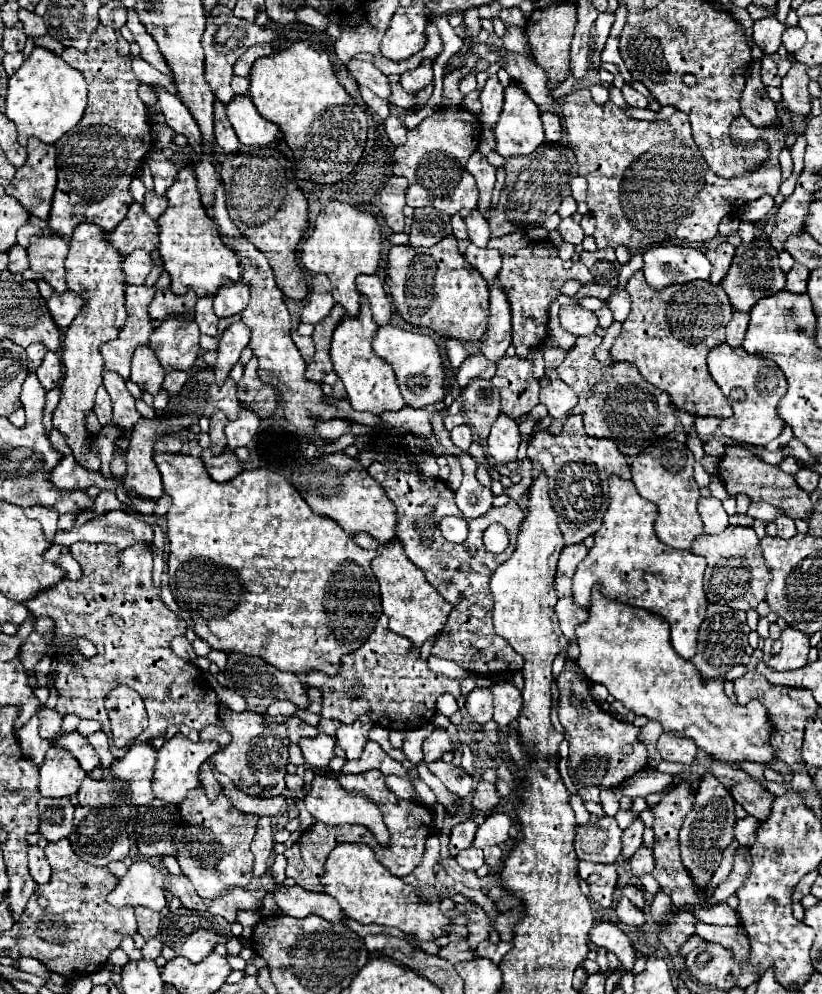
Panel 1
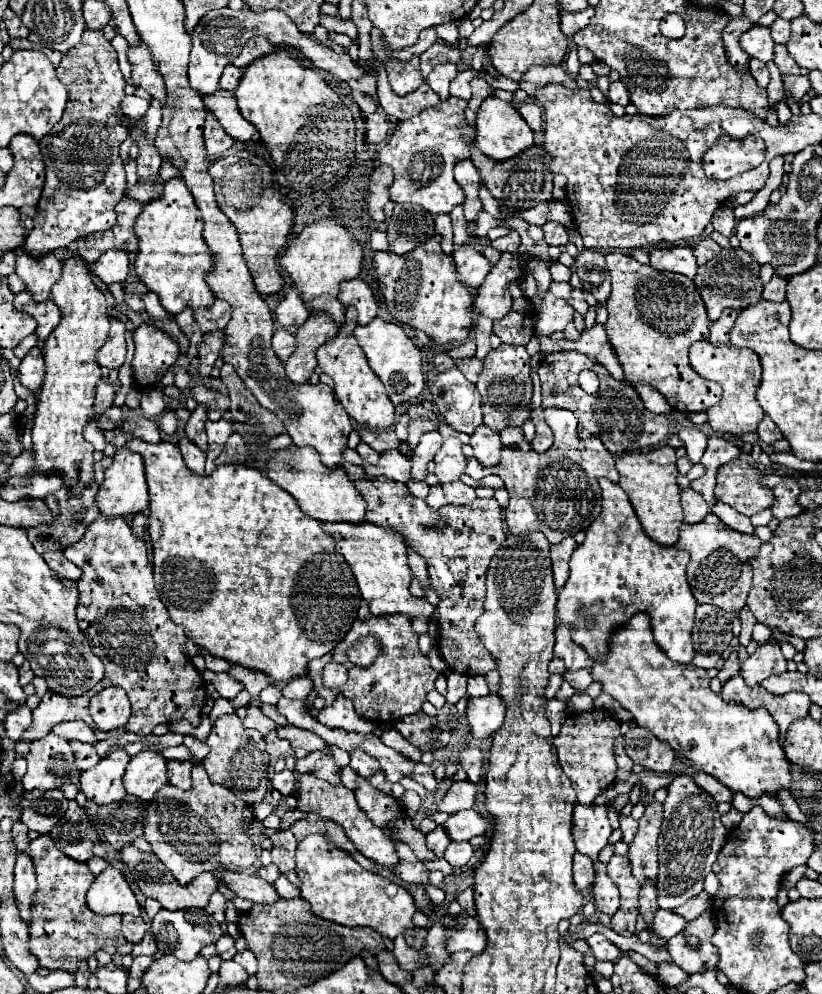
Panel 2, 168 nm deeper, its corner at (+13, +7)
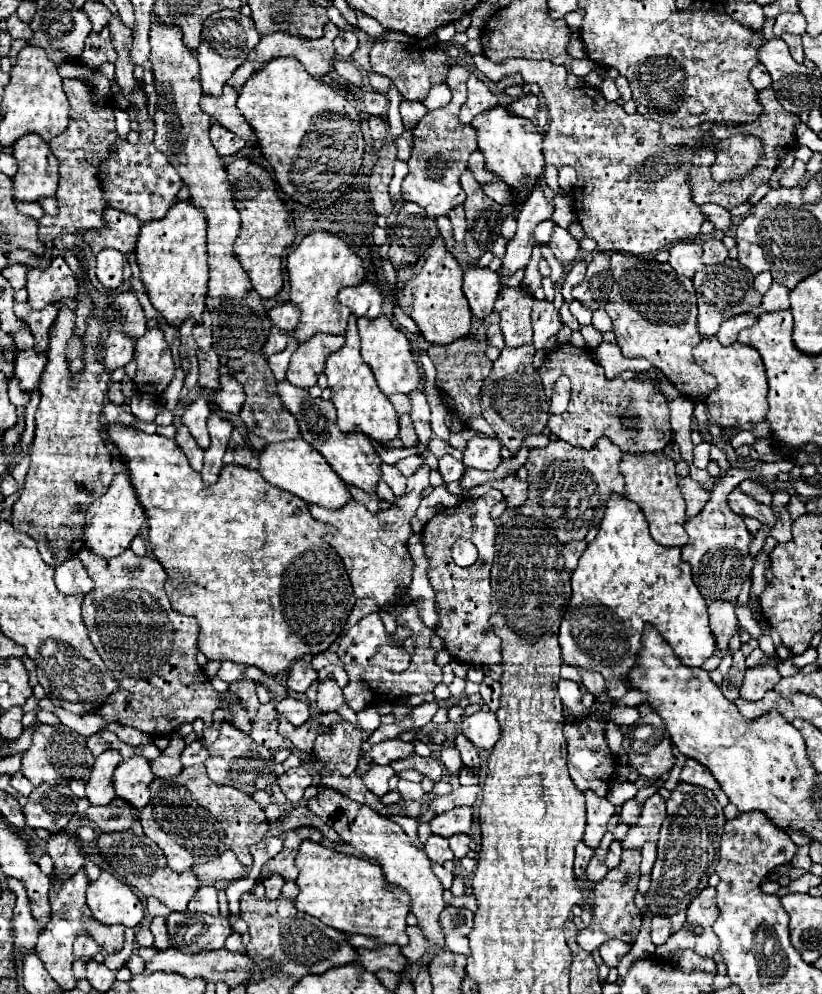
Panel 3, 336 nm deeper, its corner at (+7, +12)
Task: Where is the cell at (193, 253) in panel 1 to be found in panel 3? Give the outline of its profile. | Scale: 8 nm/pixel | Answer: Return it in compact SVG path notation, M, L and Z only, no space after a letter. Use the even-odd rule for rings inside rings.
M176 200L172 210L162 220L156 222L146 222L140 228L138 236L138 246L136 246L136 260L140 268L140 280L146 288L146 294L152 302L152 306L166 318L166 322L174 328L180 328L180 324L188 318L194 316L196 322L202 322L202 312L204 312L204 298L206 298L206 288L208 288L208 250L206 250L206 222L204 214L192 206L192 202L180 202Z

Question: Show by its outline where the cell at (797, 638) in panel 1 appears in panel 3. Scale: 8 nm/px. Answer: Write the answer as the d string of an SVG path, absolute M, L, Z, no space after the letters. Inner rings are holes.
M768 658L766 666L748 668L744 682L742 682L742 688L740 688L740 698L748 700L748 702L762 700L764 694L780 682L780 674L778 674L776 666L778 666L778 660Z

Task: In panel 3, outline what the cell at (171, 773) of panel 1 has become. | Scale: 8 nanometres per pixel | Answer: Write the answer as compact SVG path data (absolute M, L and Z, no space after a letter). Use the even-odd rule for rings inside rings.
M140 756L122 760L112 774L116 798L124 800L132 808L144 808L148 804L148 800L150 800L148 784L152 780L154 780L154 774L150 770L148 760L144 760Z

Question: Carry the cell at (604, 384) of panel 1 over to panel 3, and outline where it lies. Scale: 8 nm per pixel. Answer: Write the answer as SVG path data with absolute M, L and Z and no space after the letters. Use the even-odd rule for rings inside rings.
M560 344L546 354L538 374L546 394L552 392L552 386L560 376L568 376L572 382L572 396L566 412L552 414L548 420L548 428L560 440L590 450L596 446L598 438L608 438L628 454L660 452L672 442L670 412L664 396L646 380L606 378L604 368L594 360L590 350Z

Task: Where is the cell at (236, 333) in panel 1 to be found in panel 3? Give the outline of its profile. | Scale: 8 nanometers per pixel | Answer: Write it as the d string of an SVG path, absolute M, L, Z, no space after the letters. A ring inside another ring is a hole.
M208 352L208 354L200 354L198 358L200 362L200 380L198 384L204 386L204 388L210 388L210 390L218 390L220 388L220 374L218 374L218 368L220 368L220 362L218 362L218 354L214 352Z

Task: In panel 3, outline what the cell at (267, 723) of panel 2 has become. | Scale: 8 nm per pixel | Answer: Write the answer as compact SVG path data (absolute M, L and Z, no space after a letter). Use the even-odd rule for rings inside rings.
M236 680L230 684L230 690L240 698L242 706L246 708L248 716L254 718L258 712L258 696L256 696L256 682L252 680Z

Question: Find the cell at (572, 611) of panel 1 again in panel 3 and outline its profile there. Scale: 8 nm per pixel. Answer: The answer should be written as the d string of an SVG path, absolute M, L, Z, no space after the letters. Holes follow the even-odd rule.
M580 670L580 674L582 674L582 682L584 682L584 686L588 688L588 692L590 692L592 696L608 694L606 682L604 682L604 678L600 678L600 674L588 674L586 670Z

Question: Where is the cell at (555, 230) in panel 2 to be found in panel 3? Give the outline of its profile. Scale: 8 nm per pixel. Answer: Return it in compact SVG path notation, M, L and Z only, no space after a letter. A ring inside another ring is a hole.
M556 226L554 236L552 236L552 240L550 240L548 246L552 248L556 260L558 260L564 268L570 266L570 264L578 258L578 252L580 252L578 242L568 234L568 230L564 230L564 228L560 228L560 226Z

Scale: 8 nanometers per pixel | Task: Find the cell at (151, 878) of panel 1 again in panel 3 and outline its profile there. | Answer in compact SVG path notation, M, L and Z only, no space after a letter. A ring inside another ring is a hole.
M102 872L100 878L88 886L86 904L92 918L106 926L122 924L126 928L134 928L144 918L140 898L110 872Z

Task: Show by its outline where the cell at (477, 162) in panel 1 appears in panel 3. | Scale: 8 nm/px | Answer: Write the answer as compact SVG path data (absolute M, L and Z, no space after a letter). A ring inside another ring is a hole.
M464 170L460 178L460 186L466 192L464 210L468 220L464 248L470 260L476 262L484 252L492 250L494 242L500 236L500 224L506 218L506 214L502 214L500 204L486 198L480 184L472 178L470 170Z

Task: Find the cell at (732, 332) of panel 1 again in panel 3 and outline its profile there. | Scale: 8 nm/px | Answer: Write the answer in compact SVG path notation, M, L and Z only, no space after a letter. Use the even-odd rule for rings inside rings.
M746 312L746 314L740 314L736 318L730 318L728 322L724 322L716 334L716 338L728 346L728 344L734 344L736 338L738 338L738 332L744 330L744 328L750 328L754 326L758 320L758 314L756 312Z

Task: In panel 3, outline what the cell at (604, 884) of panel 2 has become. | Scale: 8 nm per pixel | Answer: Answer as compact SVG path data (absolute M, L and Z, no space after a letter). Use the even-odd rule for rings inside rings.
M612 832L604 834L604 838L602 838L600 844L598 844L598 848L594 850L594 856L592 856L592 860L588 862L588 866L586 866L586 876L588 876L590 882L602 880L604 874L608 872L608 868L606 868L606 864L604 864L604 858L606 858L606 852L608 852L608 846L612 844L612 840L614 840Z

